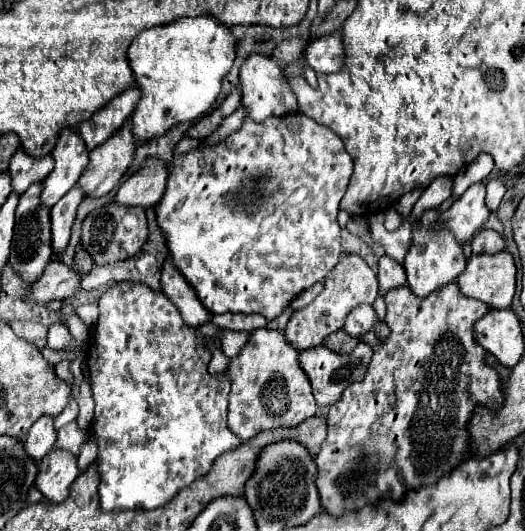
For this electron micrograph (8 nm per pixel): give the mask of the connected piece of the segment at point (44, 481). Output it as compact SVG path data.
M54 449L38 463L38 475L34 487L50 501L62 503L68 497L72 481L80 475L76 457L68 451Z

